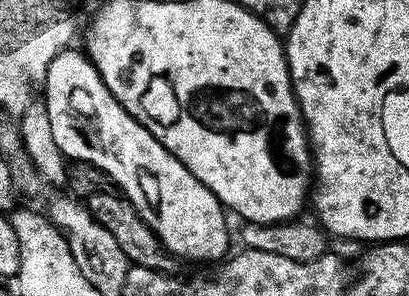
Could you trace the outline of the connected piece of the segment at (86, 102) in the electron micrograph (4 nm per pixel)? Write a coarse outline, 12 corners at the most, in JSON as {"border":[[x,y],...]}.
{"border":[[67,47],[54,143],[101,169],[173,257],[229,252],[224,206]]}

